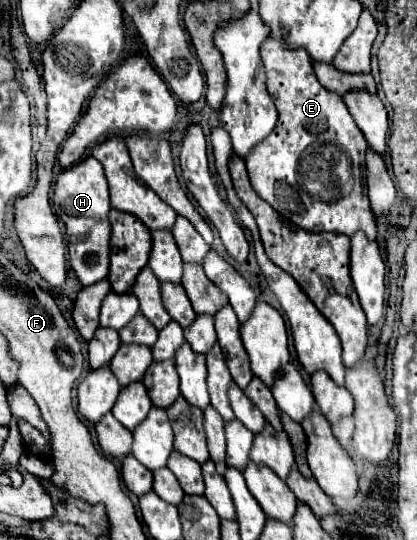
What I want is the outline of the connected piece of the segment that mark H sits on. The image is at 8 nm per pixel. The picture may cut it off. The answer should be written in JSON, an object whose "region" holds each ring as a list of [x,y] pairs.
{"region":[[[94,157],[82,159],[74,169],[66,169],[58,175],[54,185],[54,211],[66,227],[68,239],[68,261],[78,281],[88,287],[96,281],[108,277],[108,257],[110,257],[110,197],[108,181],[102,165]]]}

